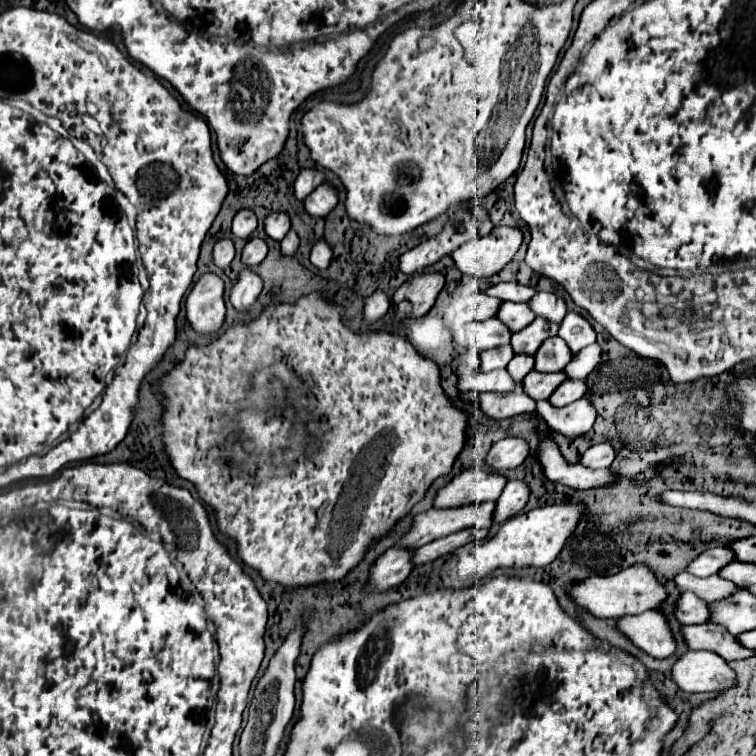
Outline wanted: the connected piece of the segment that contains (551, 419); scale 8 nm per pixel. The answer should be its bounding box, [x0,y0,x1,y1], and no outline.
[536,398,596,438]

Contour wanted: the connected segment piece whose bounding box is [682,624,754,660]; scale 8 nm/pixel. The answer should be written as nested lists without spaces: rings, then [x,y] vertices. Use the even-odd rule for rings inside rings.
[[[692,624],[682,626],[684,642],[690,650],[710,650],[722,656],[724,660],[740,660],[754,656],[748,648],[742,648],[726,628],[718,624]]]

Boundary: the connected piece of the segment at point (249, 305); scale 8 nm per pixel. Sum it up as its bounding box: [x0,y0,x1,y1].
[230,270,262,312]

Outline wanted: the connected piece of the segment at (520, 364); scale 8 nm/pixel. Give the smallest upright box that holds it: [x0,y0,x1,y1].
[506,354,534,384]

